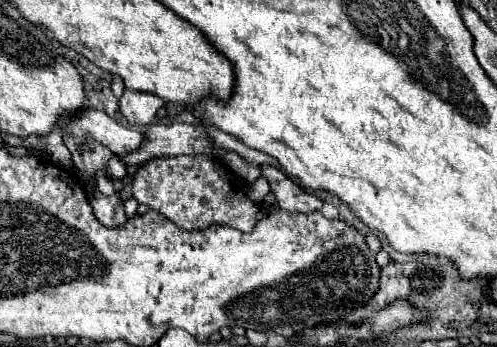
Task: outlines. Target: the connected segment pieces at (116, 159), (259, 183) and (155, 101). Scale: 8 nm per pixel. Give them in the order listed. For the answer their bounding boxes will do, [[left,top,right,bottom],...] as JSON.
[[108,154,126,178],[248,178,270,204],[120,90,164,124]]

